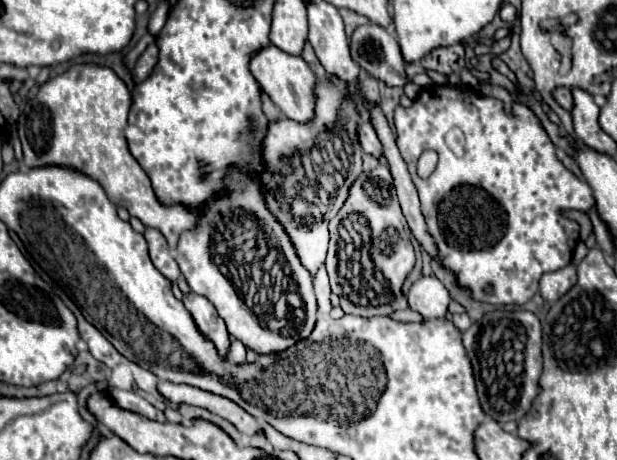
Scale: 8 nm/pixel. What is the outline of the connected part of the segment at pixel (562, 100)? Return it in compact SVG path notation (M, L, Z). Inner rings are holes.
M557 88L553 92L553 96L557 98L557 102L565 108L565 110L573 110L573 98L571 98L571 90L569 88Z

